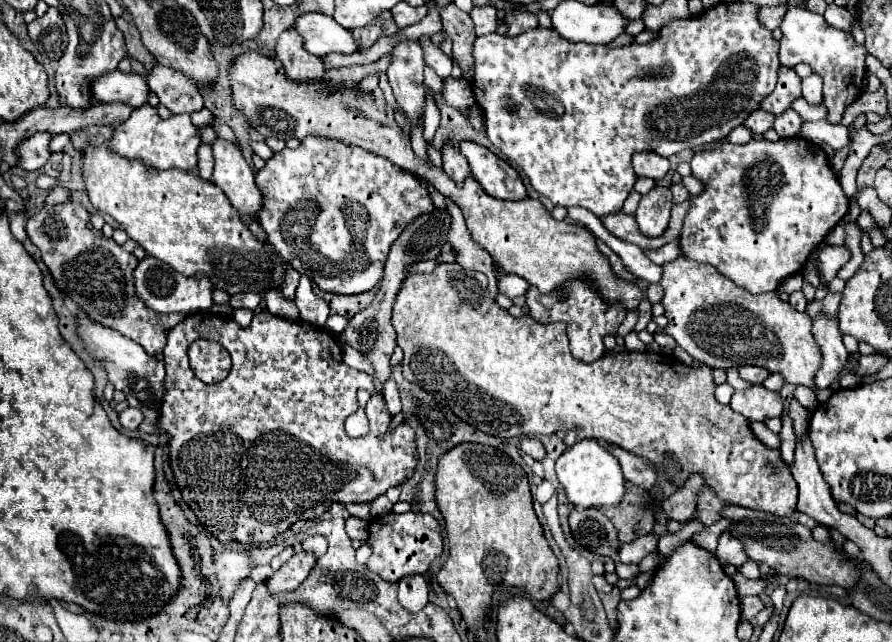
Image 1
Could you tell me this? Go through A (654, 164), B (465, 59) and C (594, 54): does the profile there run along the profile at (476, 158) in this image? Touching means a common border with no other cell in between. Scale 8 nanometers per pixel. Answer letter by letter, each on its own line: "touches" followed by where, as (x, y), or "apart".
A: apart
B: apart
C: touches (508, 161)

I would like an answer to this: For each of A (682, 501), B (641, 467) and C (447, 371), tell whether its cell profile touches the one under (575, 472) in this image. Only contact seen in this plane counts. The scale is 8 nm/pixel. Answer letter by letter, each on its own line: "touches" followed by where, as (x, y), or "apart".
A: apart
B: touches (617, 462)
C: touches (588, 437)

